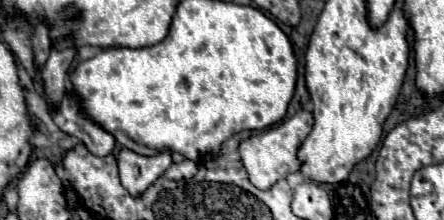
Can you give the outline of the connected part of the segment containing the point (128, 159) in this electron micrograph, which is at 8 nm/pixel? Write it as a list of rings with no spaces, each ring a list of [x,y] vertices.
[[[123,148],[117,156],[121,184],[129,194],[139,198],[165,170],[171,166],[171,154],[163,152],[161,156],[139,156],[127,148]]]

